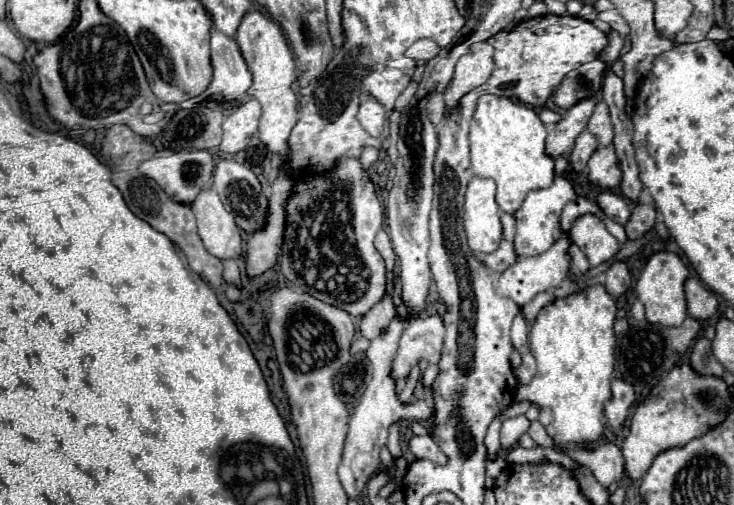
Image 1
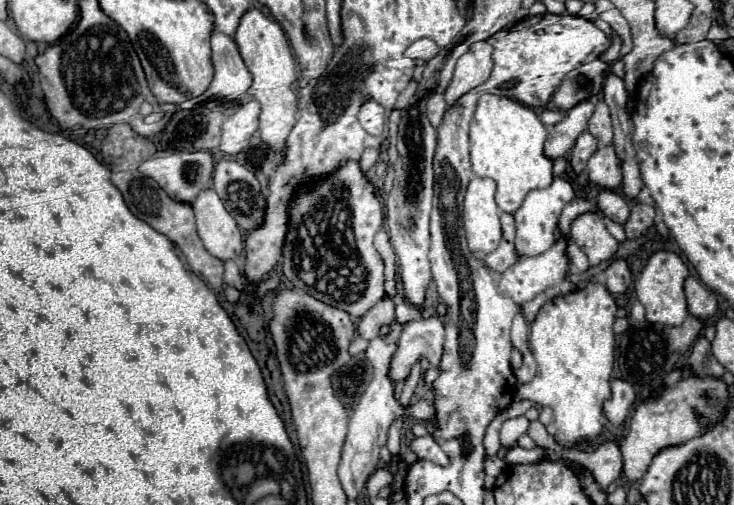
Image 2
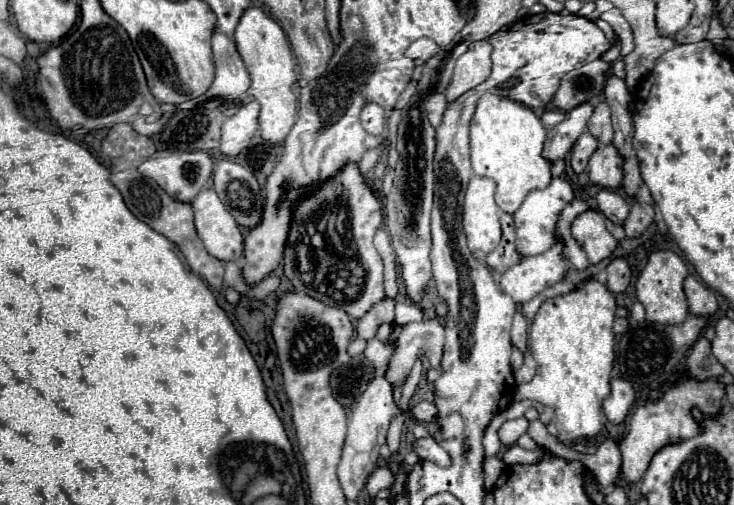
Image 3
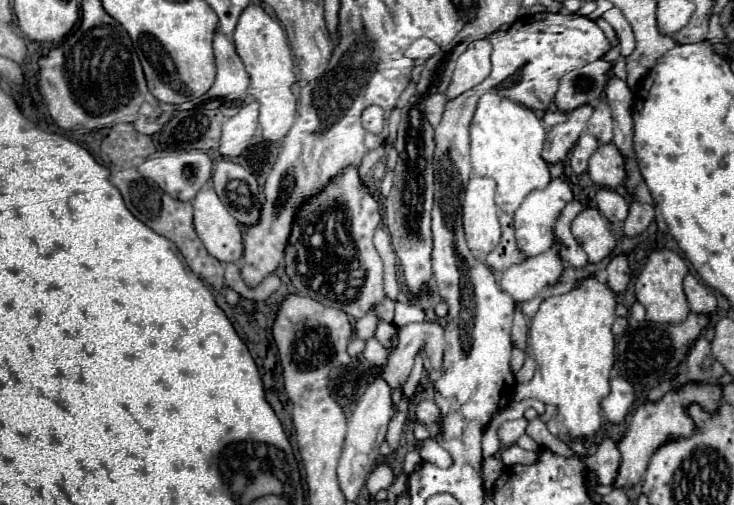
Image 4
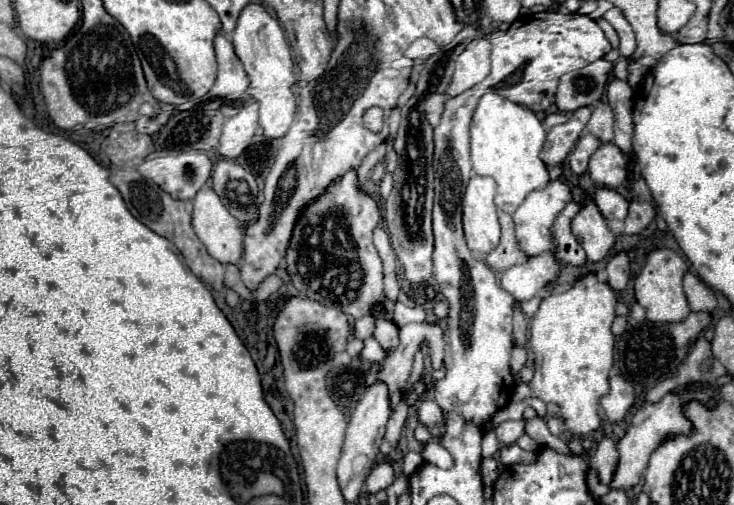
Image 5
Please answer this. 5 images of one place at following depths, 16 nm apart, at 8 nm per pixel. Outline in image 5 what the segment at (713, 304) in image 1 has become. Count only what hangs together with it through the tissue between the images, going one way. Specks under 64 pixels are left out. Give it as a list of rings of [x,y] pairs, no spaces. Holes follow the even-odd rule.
[[[692,272],[684,274],[684,292],[686,292],[686,298],[688,298],[692,310],[712,312],[716,308],[714,290],[708,284],[704,284],[698,276],[694,276]]]

